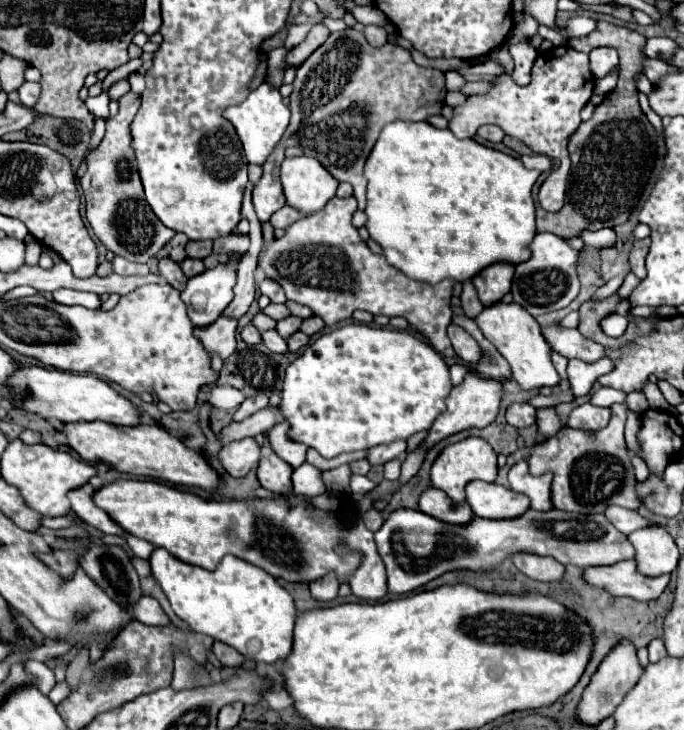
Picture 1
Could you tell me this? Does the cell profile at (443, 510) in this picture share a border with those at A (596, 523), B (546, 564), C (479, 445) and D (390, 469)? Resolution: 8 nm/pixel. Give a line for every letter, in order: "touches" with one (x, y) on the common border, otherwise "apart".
A: touches (444, 520)
B: apart
C: touches (446, 493)
D: apart

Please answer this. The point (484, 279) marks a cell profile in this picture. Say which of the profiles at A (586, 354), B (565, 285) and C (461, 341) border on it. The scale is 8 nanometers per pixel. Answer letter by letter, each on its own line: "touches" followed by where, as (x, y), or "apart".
A: apart
B: touches (512, 278)
C: apart

